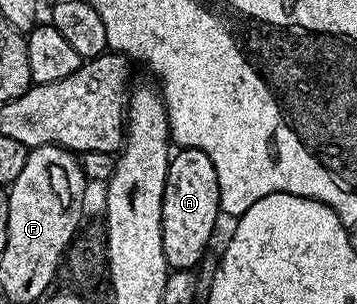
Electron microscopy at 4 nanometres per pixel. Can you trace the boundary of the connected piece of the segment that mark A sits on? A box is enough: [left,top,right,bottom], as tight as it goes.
[161,146,219,270]

